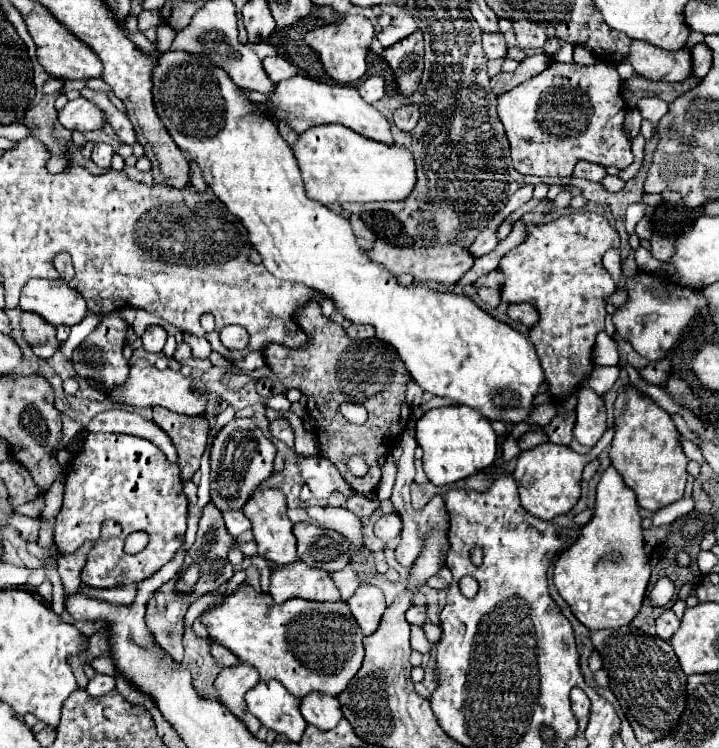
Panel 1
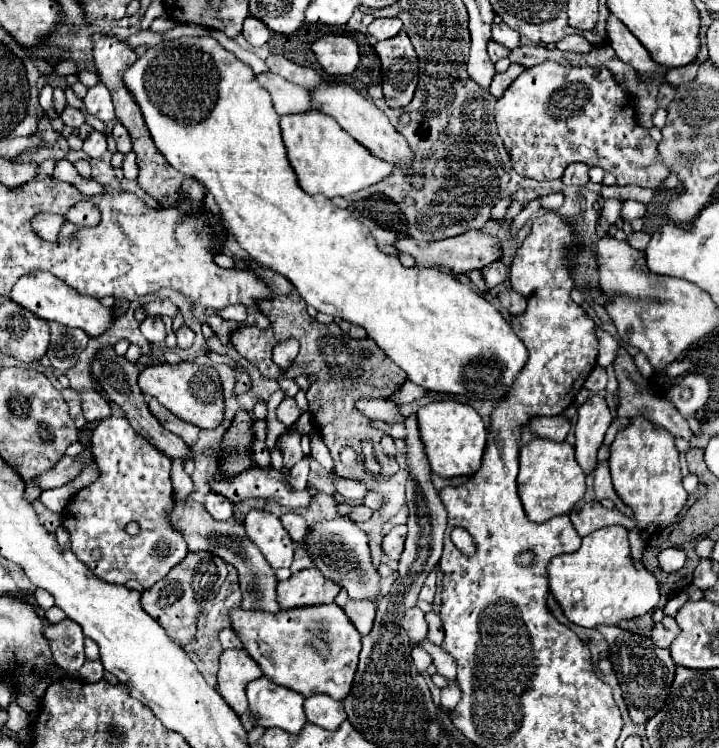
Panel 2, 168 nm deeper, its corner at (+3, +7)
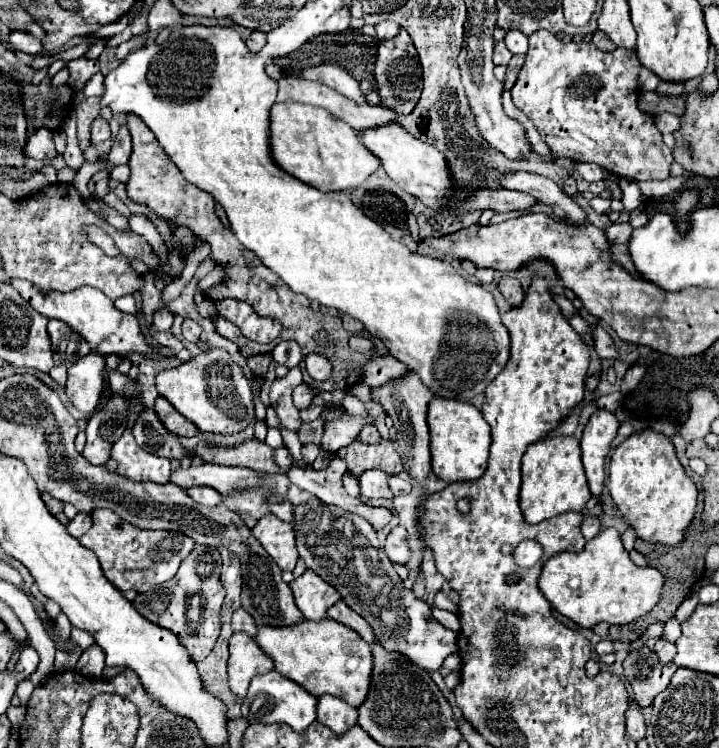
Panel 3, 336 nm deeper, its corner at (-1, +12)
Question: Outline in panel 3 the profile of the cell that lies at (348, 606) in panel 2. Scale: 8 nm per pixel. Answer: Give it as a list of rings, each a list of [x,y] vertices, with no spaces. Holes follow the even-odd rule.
[[[339,600],[335,606],[331,606],[329,612],[327,612],[327,616],[329,616],[331,620],[337,620],[337,622],[341,622],[341,624],[353,628],[365,642],[371,644],[371,642],[375,640],[371,626],[369,626],[357,612],[353,612],[343,600]]]

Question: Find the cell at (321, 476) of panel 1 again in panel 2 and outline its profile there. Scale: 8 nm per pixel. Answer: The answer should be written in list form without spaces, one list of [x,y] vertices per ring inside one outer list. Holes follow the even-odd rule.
[[[337,477],[333,479],[333,485],[335,485],[335,491],[349,499],[349,501],[357,501],[357,499],[363,499],[365,493],[369,491],[369,487],[361,481],[353,481],[353,479],[345,479],[345,477]]]

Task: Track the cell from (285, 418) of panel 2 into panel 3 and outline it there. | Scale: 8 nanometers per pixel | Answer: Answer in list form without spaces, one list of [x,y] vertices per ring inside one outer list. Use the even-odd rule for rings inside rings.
[[[299,384],[299,386],[293,390],[293,404],[295,404],[299,410],[307,408],[307,406],[311,404],[311,400],[313,400],[313,392],[311,392],[311,388],[309,388],[307,384]]]

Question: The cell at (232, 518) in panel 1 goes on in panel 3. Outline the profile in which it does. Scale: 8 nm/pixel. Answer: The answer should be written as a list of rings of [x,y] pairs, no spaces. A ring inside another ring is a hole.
[[[193,486],[193,488],[187,488],[187,492],[189,492],[189,496],[197,504],[205,504],[205,506],[217,506],[217,504],[221,504],[219,492],[215,492],[209,486]]]

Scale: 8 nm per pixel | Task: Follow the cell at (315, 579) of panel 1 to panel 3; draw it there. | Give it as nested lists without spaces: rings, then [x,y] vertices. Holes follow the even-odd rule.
[[[307,570],[303,576],[291,582],[297,608],[307,620],[319,622],[325,620],[327,610],[339,600],[339,592],[321,580],[313,570]]]

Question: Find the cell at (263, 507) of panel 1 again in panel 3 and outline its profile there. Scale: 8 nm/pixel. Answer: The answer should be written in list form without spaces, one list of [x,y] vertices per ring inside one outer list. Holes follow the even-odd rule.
[[[267,514],[253,526],[251,532],[261,542],[265,552],[277,562],[277,566],[281,570],[293,570],[295,568],[299,554],[295,548],[293,526],[289,522],[283,522],[277,516]]]

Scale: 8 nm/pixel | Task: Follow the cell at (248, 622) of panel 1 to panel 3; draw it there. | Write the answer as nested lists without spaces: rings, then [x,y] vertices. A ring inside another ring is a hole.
[[[329,618],[321,622],[305,620],[297,626],[285,628],[259,626],[255,640],[263,652],[273,658],[277,672],[297,682],[313,696],[319,698],[323,694],[333,694],[351,706],[361,706],[365,702],[373,672],[373,652],[351,628]]]

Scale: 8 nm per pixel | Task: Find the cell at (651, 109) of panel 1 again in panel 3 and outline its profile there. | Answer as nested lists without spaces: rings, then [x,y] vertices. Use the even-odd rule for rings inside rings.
[[[659,114],[659,116],[655,116],[655,122],[657,122],[657,128],[663,132],[663,134],[667,134],[667,132],[675,132],[681,124],[681,118],[679,116],[673,116],[673,114]]]

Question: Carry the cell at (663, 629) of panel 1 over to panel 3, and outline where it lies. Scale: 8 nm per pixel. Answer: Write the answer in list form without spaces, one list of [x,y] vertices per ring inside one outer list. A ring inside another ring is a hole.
[[[663,638],[657,640],[657,644],[655,644],[655,654],[659,656],[661,664],[669,664],[669,662],[673,662],[675,652],[677,652],[677,648],[675,648],[673,642],[667,642],[667,640],[663,640]]]

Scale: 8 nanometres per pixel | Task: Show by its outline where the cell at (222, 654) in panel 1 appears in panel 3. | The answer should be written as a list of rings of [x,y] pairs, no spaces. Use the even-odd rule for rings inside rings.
[[[237,608],[233,612],[233,632],[247,632],[249,636],[255,636],[257,634],[257,622],[253,620],[253,616],[243,610],[243,608]]]

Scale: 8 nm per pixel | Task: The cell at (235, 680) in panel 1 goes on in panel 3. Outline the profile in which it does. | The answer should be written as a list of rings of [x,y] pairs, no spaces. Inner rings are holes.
[[[235,632],[231,636],[229,652],[229,686],[237,696],[243,698],[255,674],[273,670],[273,660],[247,632]]]

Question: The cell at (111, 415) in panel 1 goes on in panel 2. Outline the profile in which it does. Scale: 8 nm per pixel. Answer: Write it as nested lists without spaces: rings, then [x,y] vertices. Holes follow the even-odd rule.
[[[97,391],[81,393],[81,403],[83,403],[83,415],[89,423],[111,417],[111,405]]]

